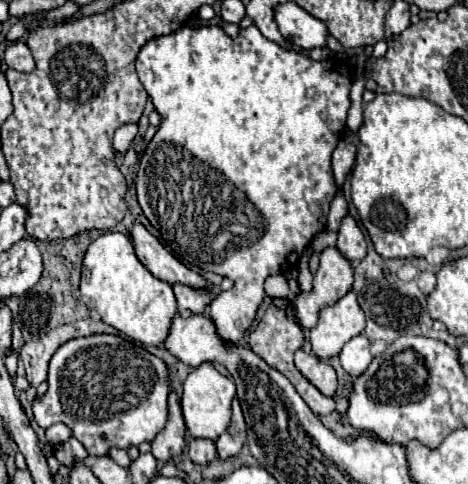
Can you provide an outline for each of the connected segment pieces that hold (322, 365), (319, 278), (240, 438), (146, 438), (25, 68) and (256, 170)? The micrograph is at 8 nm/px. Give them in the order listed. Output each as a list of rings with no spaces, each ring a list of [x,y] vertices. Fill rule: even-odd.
[[[298,350],[296,358],[294,358],[294,364],[296,364],[298,372],[310,384],[314,384],[324,396],[334,396],[338,382],[336,382],[336,372],[328,362],[320,360],[314,354],[306,354],[304,350]]]
[[[326,248],[320,256],[320,268],[314,274],[312,290],[294,296],[294,316],[302,330],[312,330],[318,324],[318,314],[322,308],[336,304],[352,286],[352,266],[336,250]]]
[[[234,398],[232,400],[232,422],[230,422],[228,430],[216,440],[218,458],[226,460],[226,458],[236,456],[242,450],[244,442],[246,442],[246,422],[244,422],[244,416],[242,416],[240,404]]]
[[[96,334],[86,338],[74,338],[62,344],[48,368],[48,390],[44,396],[36,396],[32,400],[34,420],[40,428],[48,428],[52,424],[64,422],[76,440],[84,444],[90,456],[108,456],[112,448],[128,450],[130,446],[138,446],[142,442],[152,442],[156,434],[164,428],[168,418],[166,398],[170,390],[170,374],[166,364],[154,354],[146,352],[140,344],[116,336],[116,334]]]
[[[14,42],[6,48],[6,64],[18,72],[32,72],[34,58],[30,48],[24,42]]]
[[[252,24],[248,28],[242,28],[236,38],[230,38],[220,26],[200,26],[200,28],[182,26],[168,36],[152,38],[148,44],[144,44],[144,48],[140,50],[140,54],[136,58],[136,72],[140,76],[140,82],[146,88],[148,96],[152,98],[154,108],[162,116],[162,124],[160,124],[158,132],[154,134],[154,138],[150,140],[146,152],[140,160],[140,168],[138,168],[136,192],[138,192],[140,208],[142,208],[144,216],[150,220],[150,224],[160,232],[160,236],[166,242],[166,246],[170,248],[170,252],[180,262],[184,262],[190,268],[216,272],[220,276],[234,280],[234,286],[232,286],[232,290],[228,290],[228,294],[220,294],[212,300],[208,316],[214,322],[216,334],[220,336],[220,340],[224,340],[226,344],[238,344],[242,340],[244,332],[252,326],[256,310],[264,300],[264,280],[272,274],[284,274],[286,270],[296,268],[300,256],[304,254],[304,250],[308,248],[312,238],[326,228],[330,202],[338,192],[338,186],[336,186],[336,180],[332,174],[332,166],[330,166],[330,156],[342,136],[342,130],[346,130],[346,114],[350,108],[350,86],[352,86],[350,70],[342,60],[338,60],[334,56],[330,56],[328,60],[312,60],[308,56],[284,50],[274,40],[264,38],[262,32]],[[174,160],[176,160],[176,166],[194,166],[194,196],[190,194],[190,198],[184,198],[180,188],[172,184],[174,178],[168,172],[166,174],[162,172],[164,170],[162,166],[174,166]],[[166,180],[170,180],[170,184],[172,184],[170,190],[166,186]]]

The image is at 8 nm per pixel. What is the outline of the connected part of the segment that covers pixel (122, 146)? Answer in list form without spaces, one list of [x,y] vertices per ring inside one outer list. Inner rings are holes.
[[[124,124],[124,126],[120,126],[116,130],[116,134],[114,134],[114,142],[112,142],[114,150],[124,156],[128,152],[128,148],[130,148],[136,132],[138,132],[138,124]]]

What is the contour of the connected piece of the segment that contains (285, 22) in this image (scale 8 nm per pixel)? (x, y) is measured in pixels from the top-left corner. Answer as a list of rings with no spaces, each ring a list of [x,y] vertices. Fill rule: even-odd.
[[[286,2],[276,6],[274,18],[278,22],[282,36],[292,44],[298,44],[306,50],[326,46],[326,38],[328,38],[326,24],[314,18],[312,14],[308,14],[306,10],[302,10],[298,4]]]

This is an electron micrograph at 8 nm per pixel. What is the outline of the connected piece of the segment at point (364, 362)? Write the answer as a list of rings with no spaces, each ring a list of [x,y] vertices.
[[[360,334],[344,344],[344,348],[340,352],[340,364],[346,370],[346,374],[356,378],[368,368],[370,362],[372,362],[370,340],[364,334]]]

